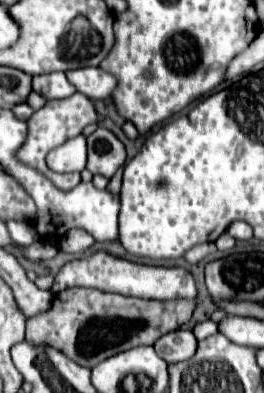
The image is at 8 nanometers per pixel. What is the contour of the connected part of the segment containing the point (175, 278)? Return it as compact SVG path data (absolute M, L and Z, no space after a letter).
M97 250L89 256L83 256L79 260L67 262L55 276L55 282L51 286L51 294L57 294L71 286L85 286L85 288L97 288L103 292L117 292L123 296L137 296L137 298L151 298L151 300L171 300L171 298L195 298L197 288L195 280L189 270L181 266L147 266L137 264L125 258L111 256L105 250Z

